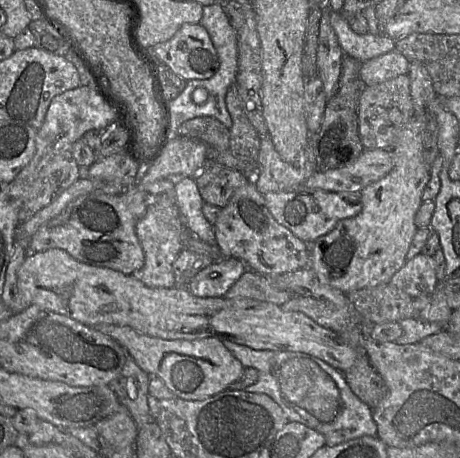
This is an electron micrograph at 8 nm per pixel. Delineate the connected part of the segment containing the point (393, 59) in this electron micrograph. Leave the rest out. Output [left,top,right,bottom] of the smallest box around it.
[361,50,410,86]

